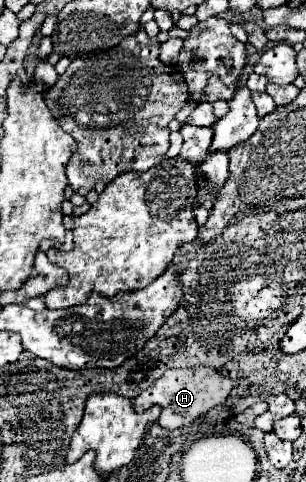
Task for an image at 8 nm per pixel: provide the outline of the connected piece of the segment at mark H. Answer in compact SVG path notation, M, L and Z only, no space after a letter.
M194 366L194 368L182 368L182 370L166 370L158 380L152 382L146 390L142 390L134 400L134 410L144 412L146 408L160 404L162 414L158 424L162 428L178 428L194 422L208 410L212 410L218 404L224 404L232 390L232 380L228 376L222 376L218 370L208 366Z

